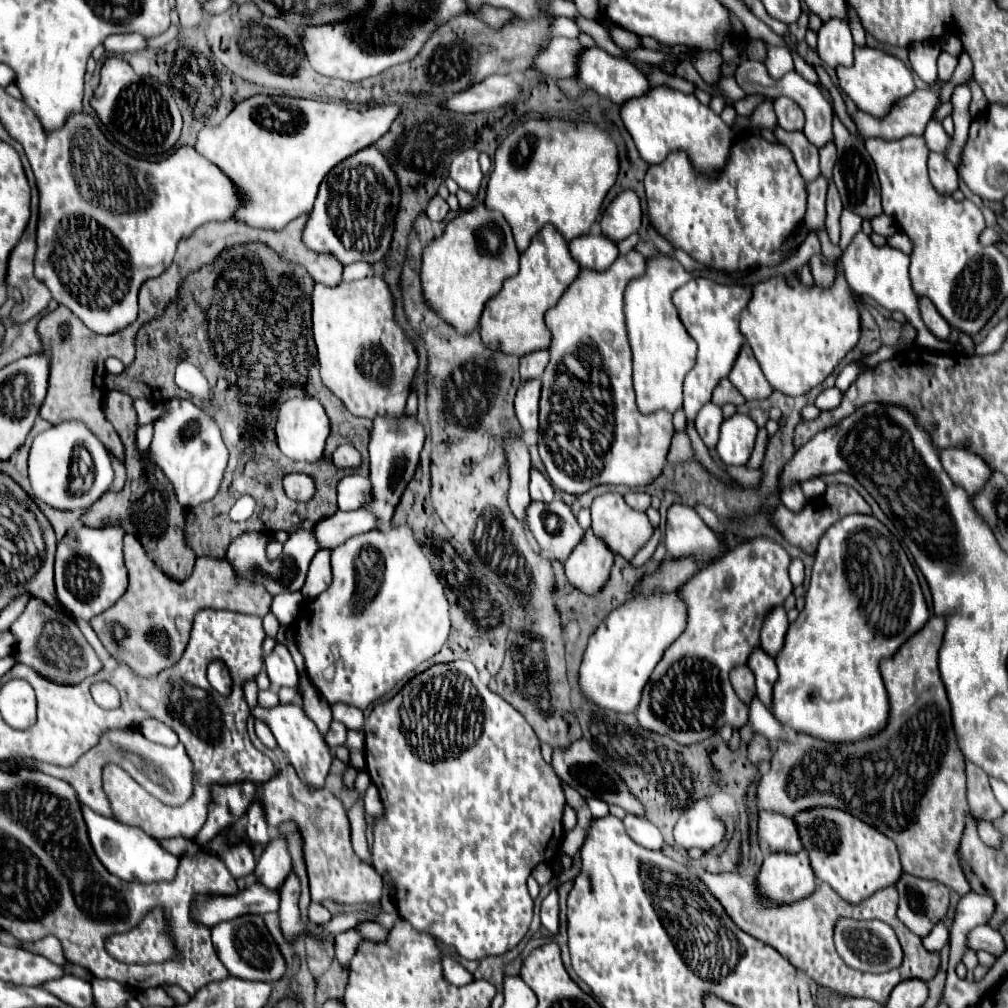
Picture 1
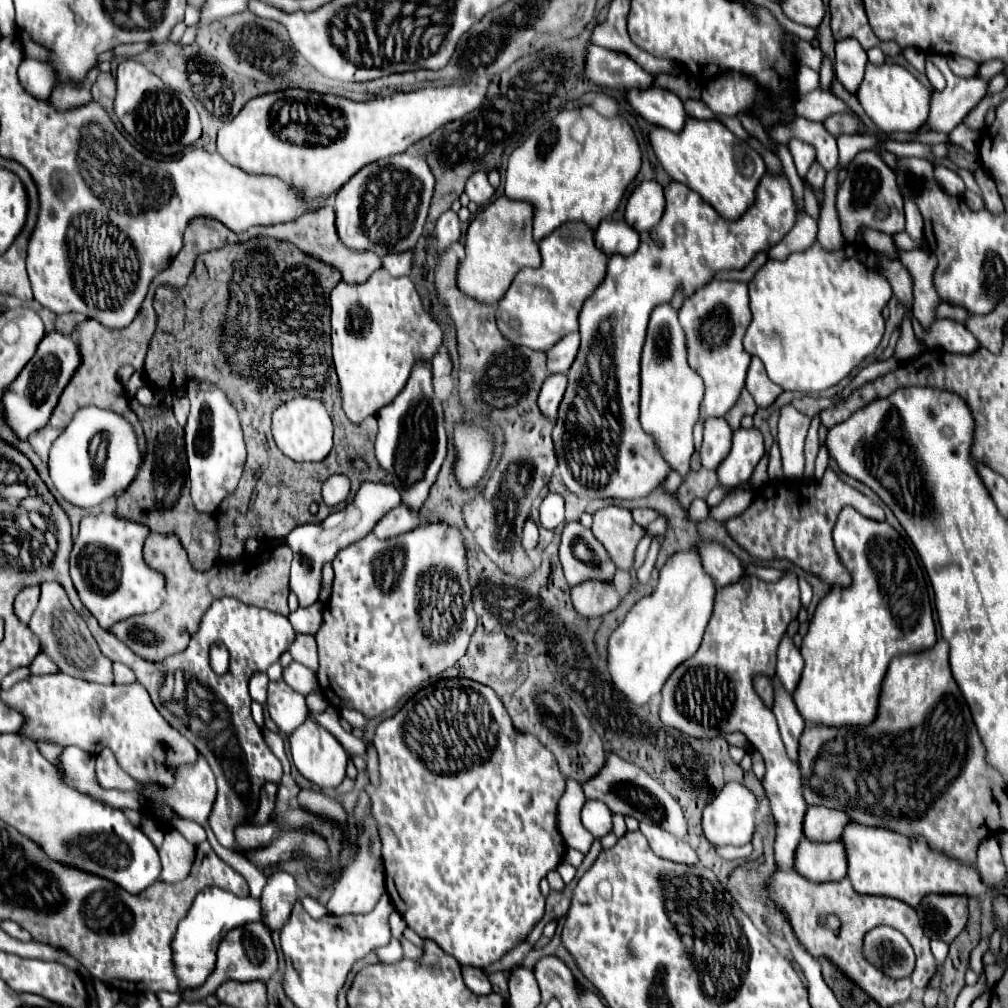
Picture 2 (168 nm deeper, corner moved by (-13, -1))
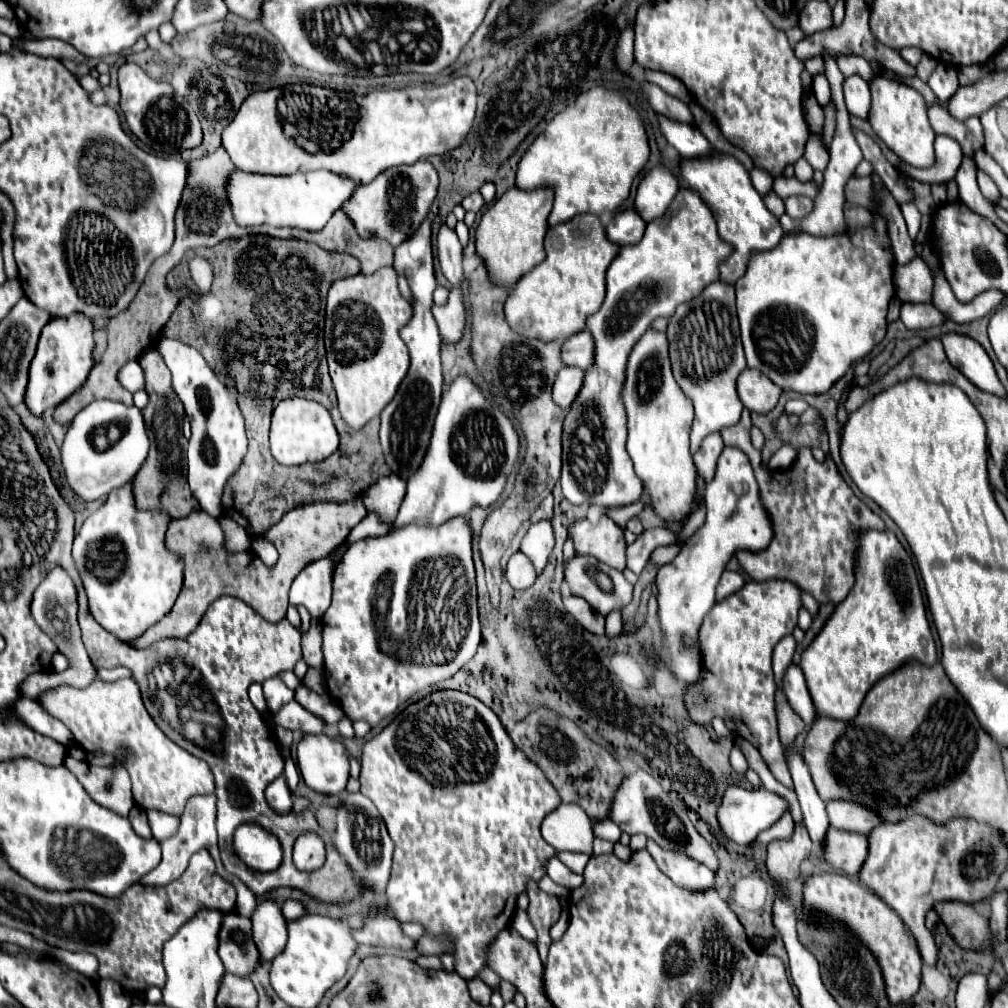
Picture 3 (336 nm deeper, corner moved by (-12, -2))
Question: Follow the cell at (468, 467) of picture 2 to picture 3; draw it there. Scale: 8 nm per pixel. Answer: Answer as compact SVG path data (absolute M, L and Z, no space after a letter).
M457 376L441 398L427 456L417 472L407 478L407 494L395 528L405 524L439 526L455 516L467 516L475 506L493 506L503 494L517 458L519 434L513 422L487 400L471 378Z

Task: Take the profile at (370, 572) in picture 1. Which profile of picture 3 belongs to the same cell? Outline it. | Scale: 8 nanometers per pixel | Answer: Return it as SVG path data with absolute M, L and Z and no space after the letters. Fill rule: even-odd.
M455 518L455 520L449 520L449 522L437 526L437 528L407 524L403 528L395 528L395 532L391 532L391 534L387 534L383 538L359 540L359 542L351 544L351 548L345 552L343 560L339 562L339 566L337 566L337 570L333 574L333 600L331 600L331 606L323 614L323 654L325 654L327 688L329 688L331 696L339 702L339 706L343 708L343 712L351 720L367 720L371 726L377 726L385 716L393 714L397 710L397 706L403 704L405 700L409 700L413 694L421 692L427 686L433 686L437 682L443 682L447 678L455 676L473 658L477 646L481 643L481 624L476 602L475 570L473 570L473 560L471 560L471 540L473 540L473 532L471 532L471 526L469 526L469 518ZM445 556L457 558L461 562L461 566L465 568L467 578L463 576L463 568L459 568L459 564L455 564L455 560L431 560L431 558L445 558ZM415 564L421 564L415 570L415 576L439 576L443 586L453 586L451 594L457 596L457 602L455 602L453 610L463 610L465 612L463 614L465 616L463 626L465 626L466 636L461 642L461 648L459 648L458 653L451 661L442 665L430 663L421 668L419 664L398 660L397 657L382 652L379 647L379 632L375 632L375 600L383 600L383 628L387 628L387 632L391 632L391 636L401 638L403 632L407 632L409 625L407 604L409 604L409 589L411 584L415 582L415 576L413 576L413 566Z

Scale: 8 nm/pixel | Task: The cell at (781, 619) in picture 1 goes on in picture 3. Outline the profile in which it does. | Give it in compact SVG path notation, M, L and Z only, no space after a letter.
M789 666L789 670L785 672L783 692L787 696L787 702L803 718L803 722L813 724L815 716L817 716L817 710L813 706L811 694L809 694L807 684L805 684L805 676L803 676L799 666Z

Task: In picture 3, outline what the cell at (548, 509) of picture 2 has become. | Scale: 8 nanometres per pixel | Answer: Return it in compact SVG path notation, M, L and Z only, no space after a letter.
M549 520L533 524L519 544L519 552L523 552L531 560L537 576L543 572L551 550L553 550L553 528Z

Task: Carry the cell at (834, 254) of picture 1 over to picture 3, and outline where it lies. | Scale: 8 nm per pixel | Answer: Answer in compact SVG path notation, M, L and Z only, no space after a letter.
M799 158L795 162L795 178L801 182L809 182L811 176L813 176L813 168L809 166L809 162L805 158Z

